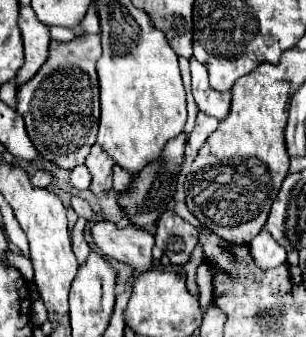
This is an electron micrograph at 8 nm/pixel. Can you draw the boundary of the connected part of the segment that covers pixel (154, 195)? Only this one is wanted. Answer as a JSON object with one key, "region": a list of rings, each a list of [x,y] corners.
{"region":[[[180,132],[176,138],[170,138],[164,146],[164,154],[160,154],[160,158],[156,158],[156,162],[152,162],[152,166],[146,166],[146,170],[132,176],[130,188],[126,192],[118,194],[118,204],[126,212],[126,218],[130,220],[130,224],[134,224],[138,228],[150,226],[160,218],[160,214],[166,208],[172,206],[176,182],[178,182],[178,176],[180,176],[180,172],[184,168],[184,160],[186,160],[186,142],[188,142],[188,136],[184,132]]]}

